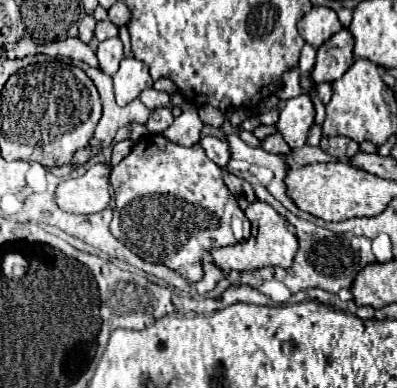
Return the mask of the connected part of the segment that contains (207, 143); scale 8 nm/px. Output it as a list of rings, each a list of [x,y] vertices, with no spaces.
[[[202,137],[200,139],[200,145],[204,147],[206,155],[218,165],[218,167],[226,167],[228,161],[230,161],[230,149],[228,149],[228,143],[218,139],[218,137]]]

